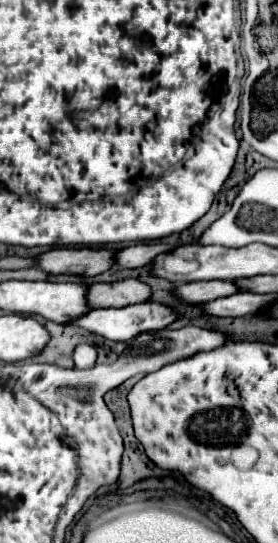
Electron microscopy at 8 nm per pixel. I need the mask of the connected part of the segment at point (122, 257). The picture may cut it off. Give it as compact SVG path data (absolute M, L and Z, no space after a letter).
M135 244L119 250L115 254L115 264L121 268L143 268L147 266L157 254L171 250L167 244Z

